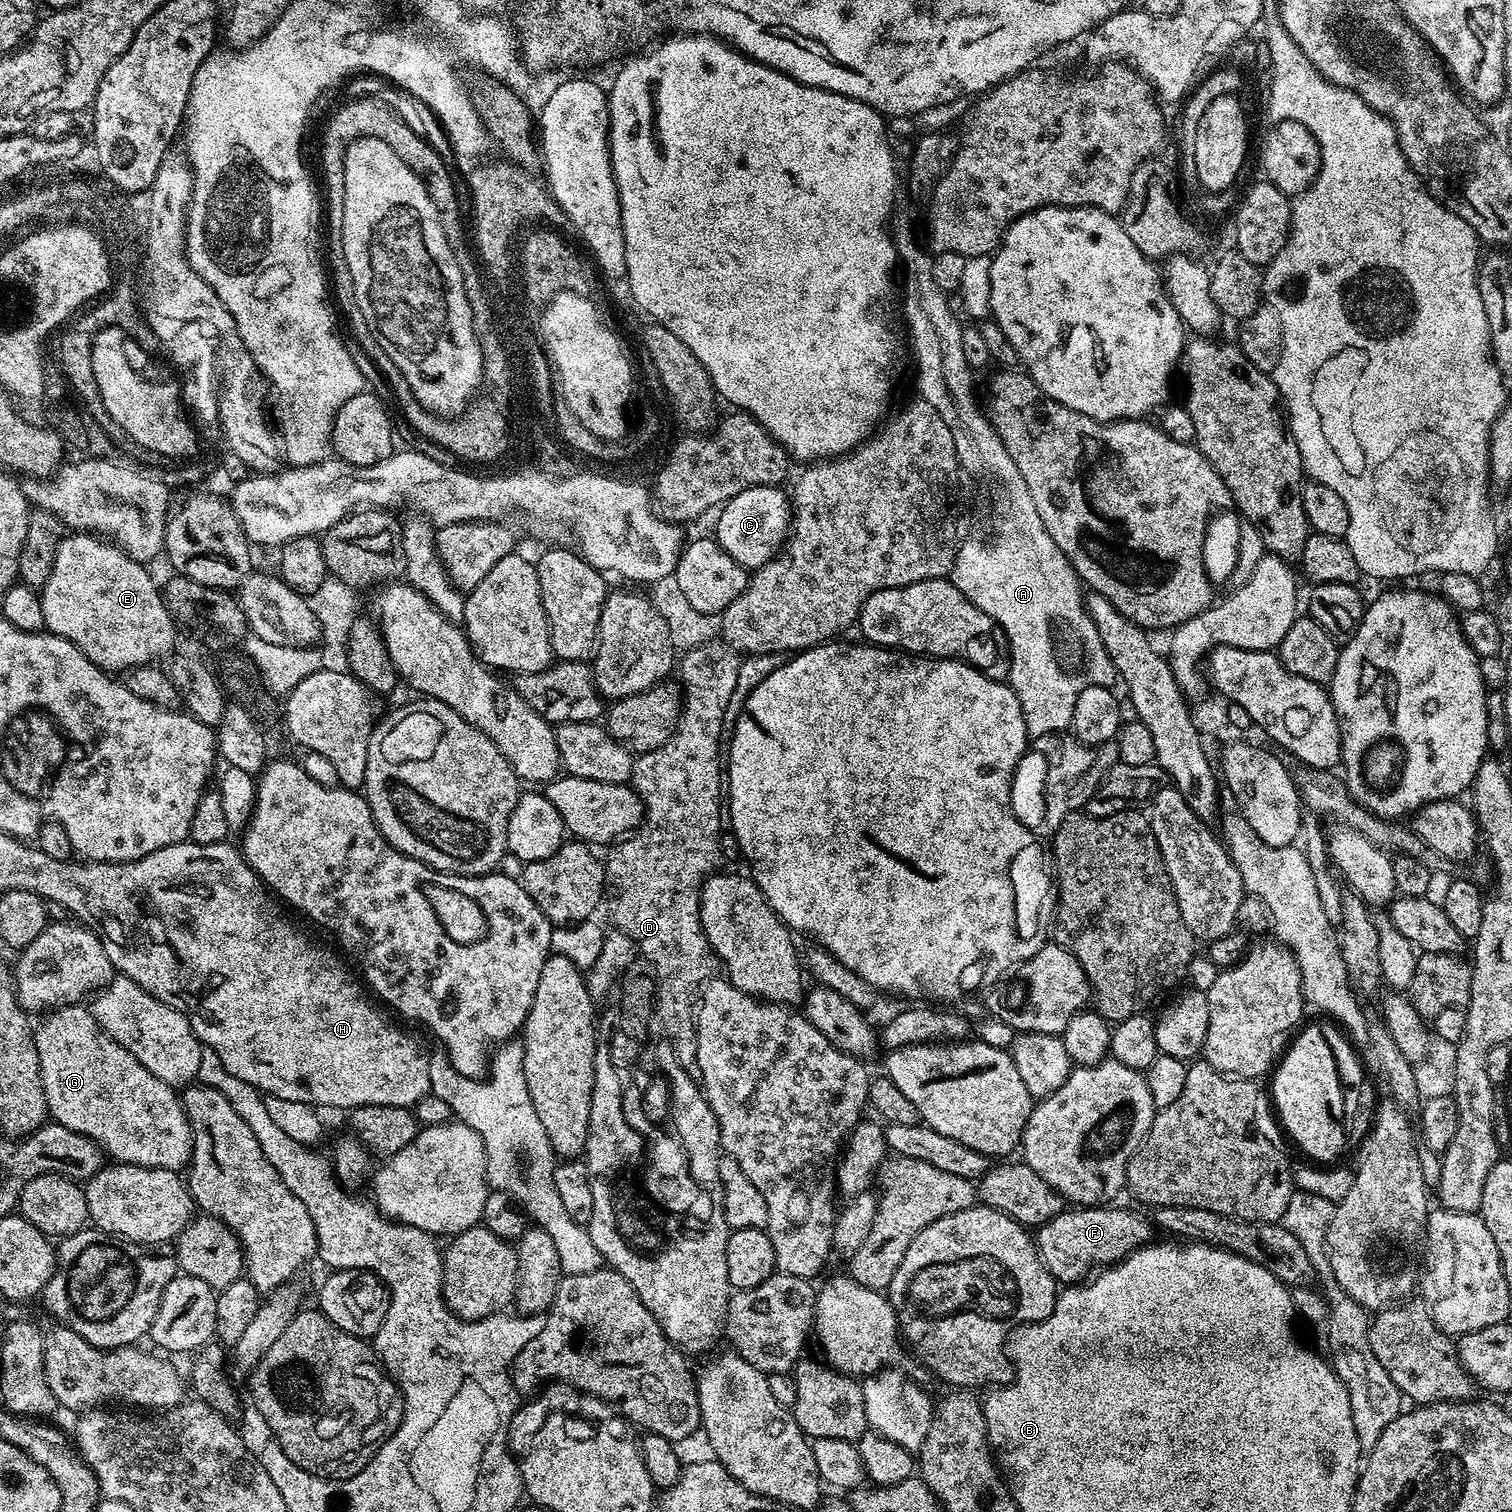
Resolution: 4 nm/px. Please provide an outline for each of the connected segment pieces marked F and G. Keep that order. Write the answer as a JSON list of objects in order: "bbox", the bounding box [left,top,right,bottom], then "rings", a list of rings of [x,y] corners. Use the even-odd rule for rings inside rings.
[{"bbox":[1034,1206,1154,1285],"rings":[[[1076,1206],[1060,1212],[1053,1220],[1035,1229],[1034,1239],[1036,1249],[1040,1251],[1040,1260],[1061,1285],[1079,1285],[1093,1270],[1104,1270],[1120,1263],[1153,1239],[1154,1224],[1149,1217],[1147,1220],[1140,1212],[1116,1207]]]},{"bbox":[34,1004,192,1173],"rings":[[[69,1004],[66,1008],[49,1011],[41,1020],[44,1021],[35,1025],[34,1035],[42,1086],[48,1111],[55,1123],[89,1136],[113,1161],[121,1164],[165,1168],[174,1173],[191,1165],[192,1131],[181,1097],[173,1085],[154,1078],[154,1074],[150,1074],[146,1066],[142,1066],[142,1062],[130,1054],[130,1050],[111,1040],[87,1007]]]}]

